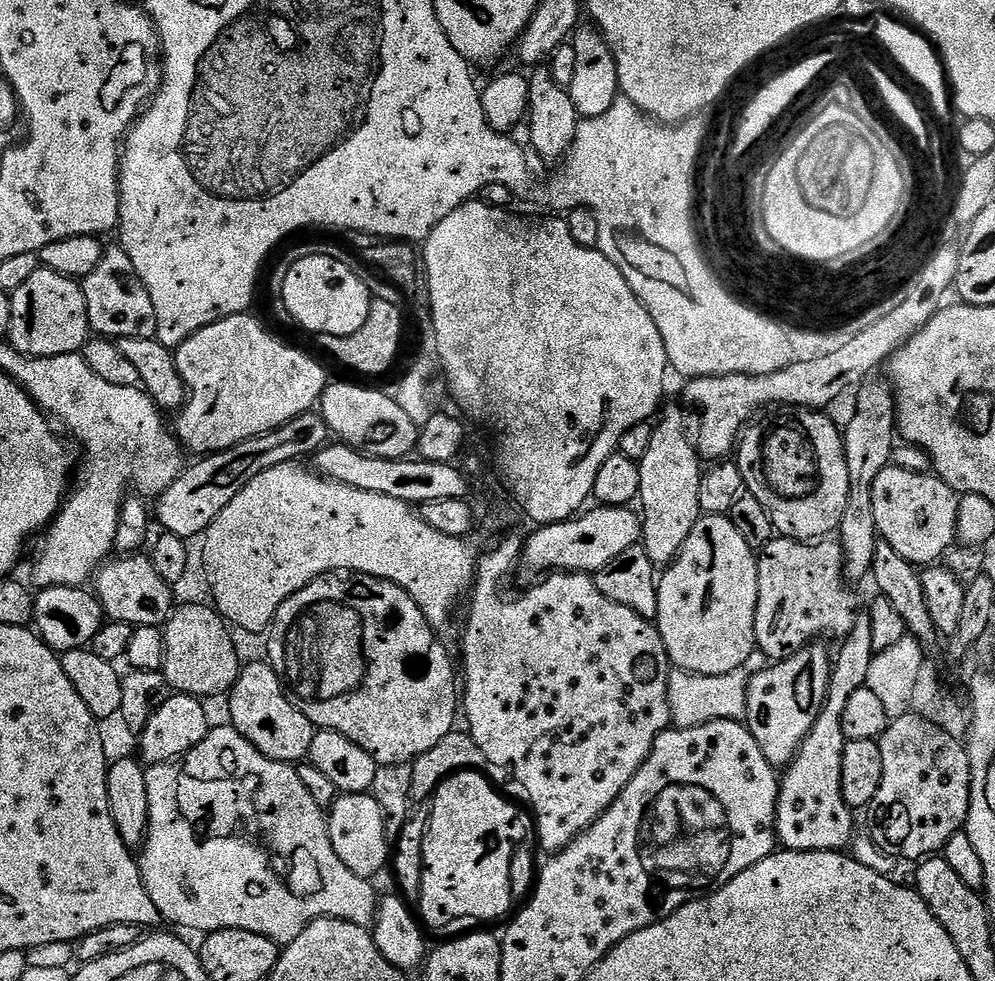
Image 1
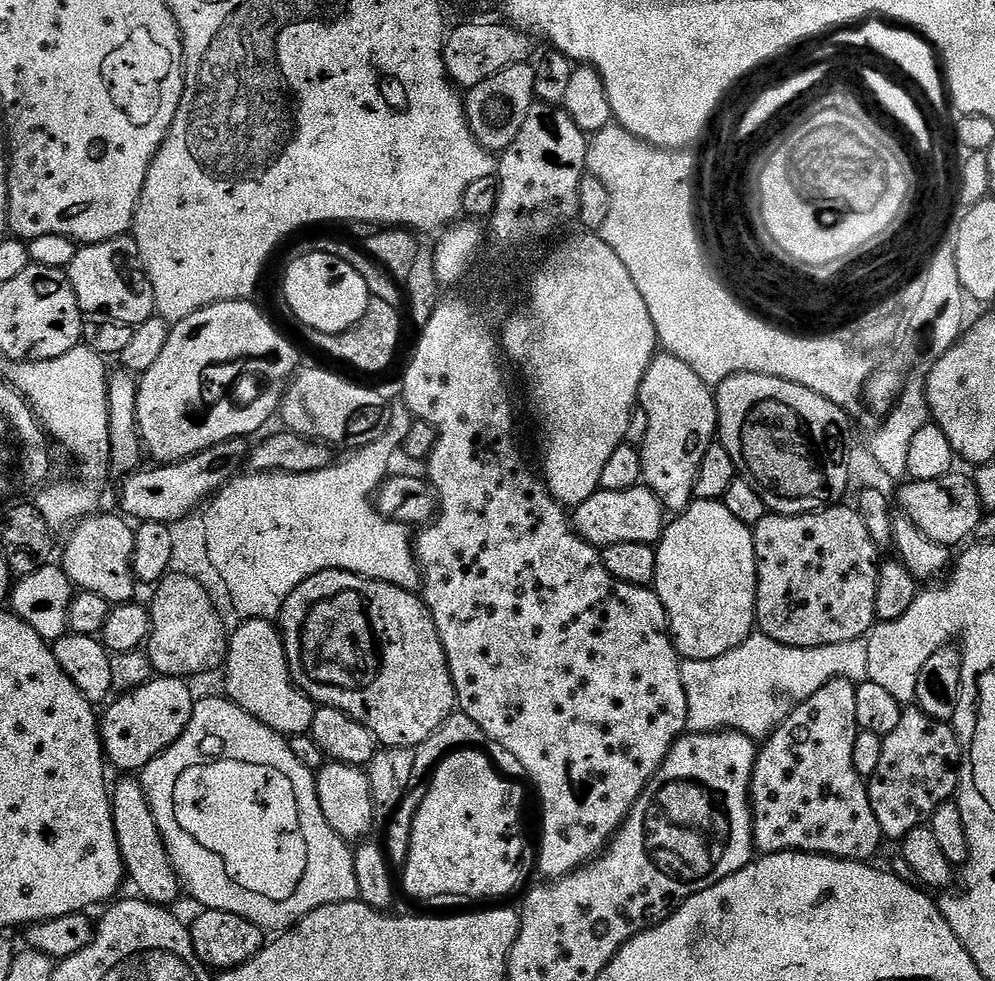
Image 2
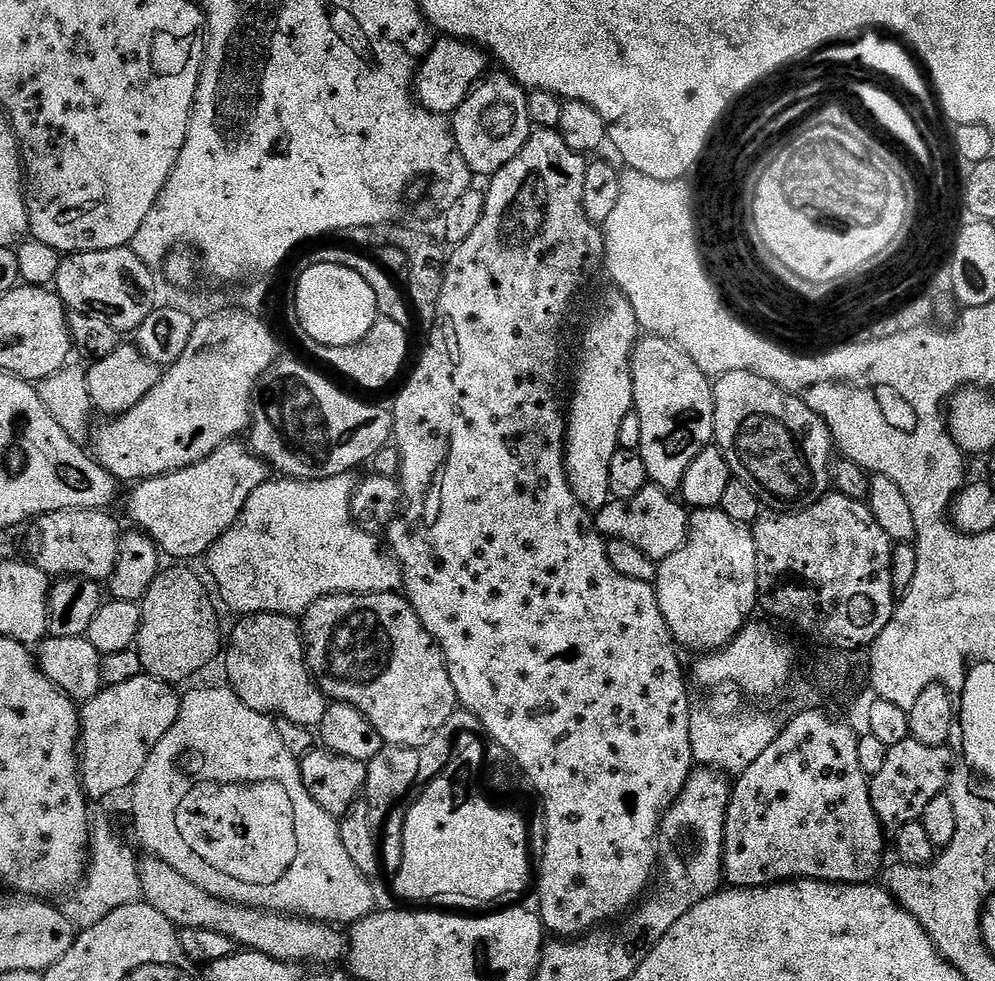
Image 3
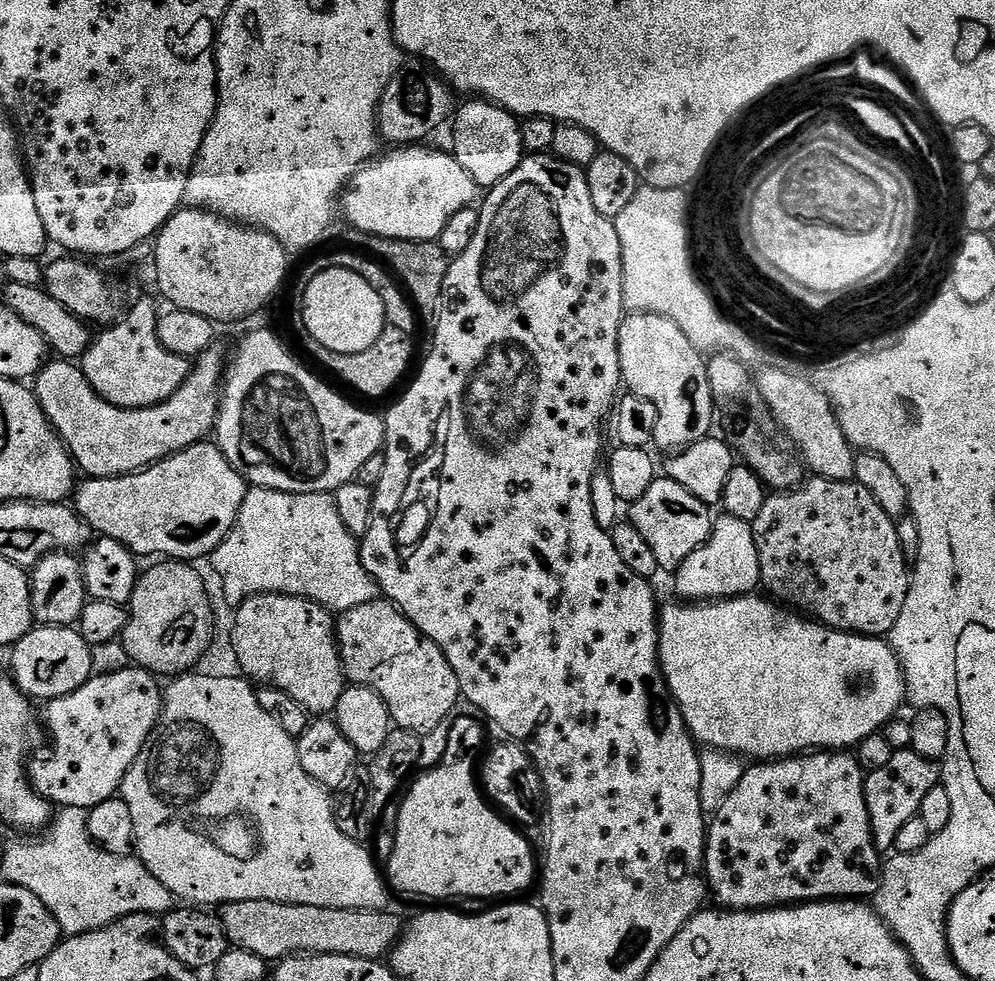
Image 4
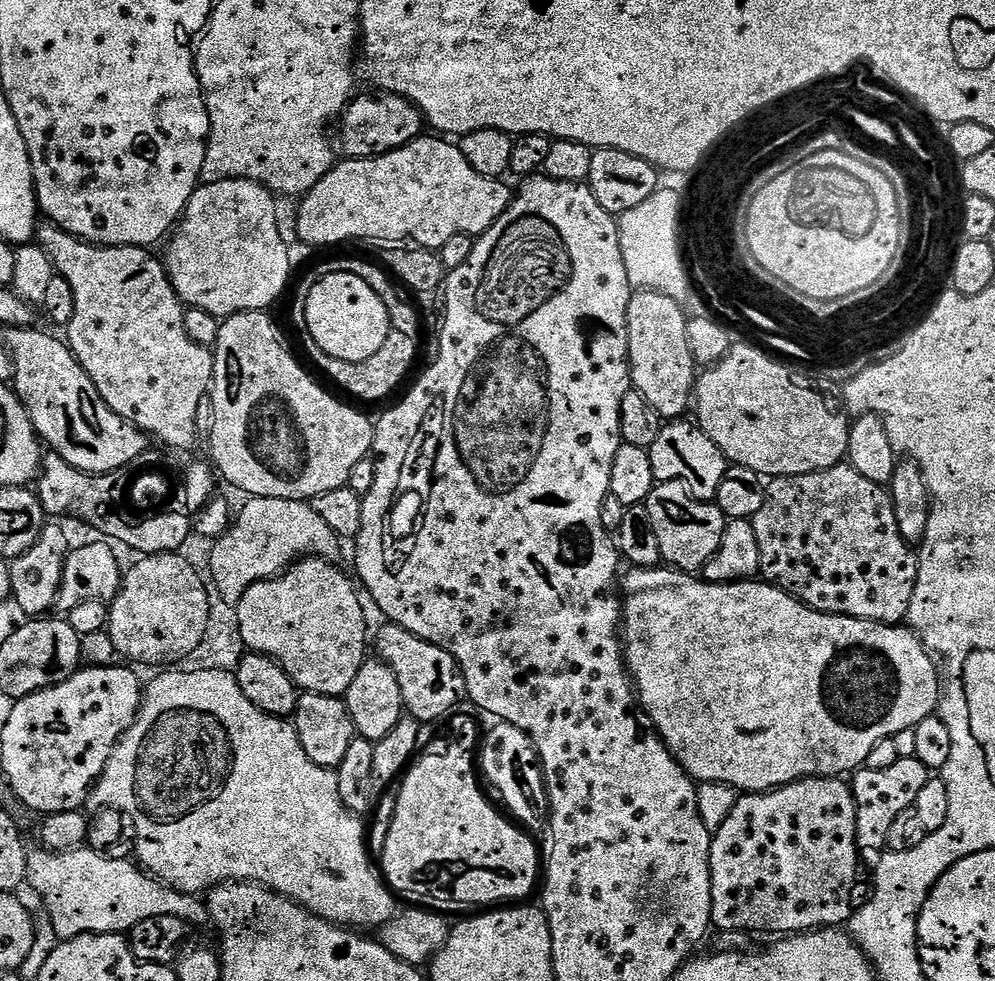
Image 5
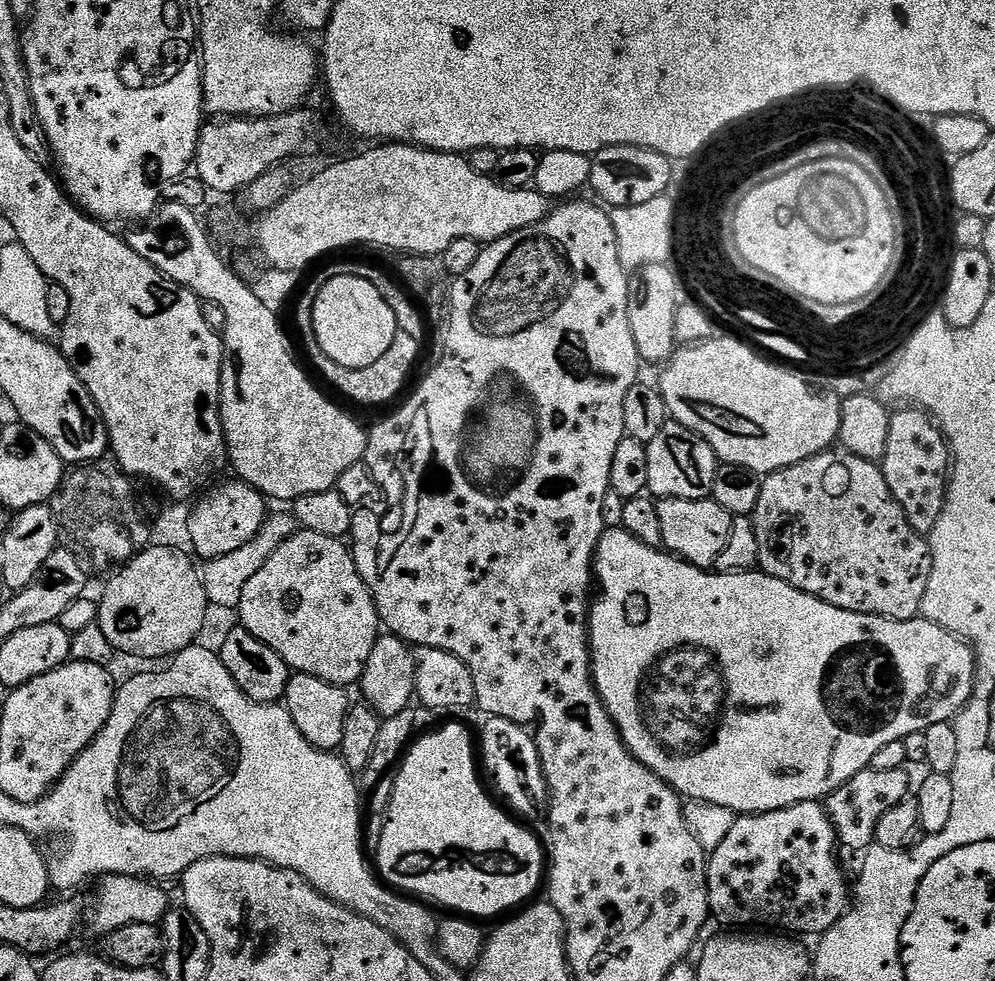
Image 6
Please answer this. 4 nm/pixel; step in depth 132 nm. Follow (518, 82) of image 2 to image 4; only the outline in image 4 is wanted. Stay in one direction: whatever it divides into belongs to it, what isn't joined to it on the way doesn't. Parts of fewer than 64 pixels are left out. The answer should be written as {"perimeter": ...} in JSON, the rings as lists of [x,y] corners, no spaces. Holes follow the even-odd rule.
{"perimeter":[[[472,98],[469,101],[455,111],[450,150],[459,165],[474,178],[477,187],[491,188],[502,178],[508,177],[523,160],[520,122],[499,104],[483,98]]]}

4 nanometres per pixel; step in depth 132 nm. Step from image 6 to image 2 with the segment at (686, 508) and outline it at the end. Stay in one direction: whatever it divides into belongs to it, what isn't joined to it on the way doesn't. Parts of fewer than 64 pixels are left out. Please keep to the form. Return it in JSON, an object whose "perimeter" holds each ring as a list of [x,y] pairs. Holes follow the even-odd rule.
{"perimeter":[[[637,486],[621,492],[601,490],[595,492],[590,498],[586,498],[586,502],[575,505],[574,531],[597,550],[622,542],[655,545],[664,535],[666,527],[664,516],[666,517],[664,505],[647,486]]]}

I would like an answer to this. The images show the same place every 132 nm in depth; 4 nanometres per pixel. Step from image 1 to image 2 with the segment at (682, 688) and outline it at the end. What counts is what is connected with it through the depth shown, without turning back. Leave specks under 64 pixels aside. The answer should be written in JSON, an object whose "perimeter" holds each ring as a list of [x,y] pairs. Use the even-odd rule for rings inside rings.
{"perimeter":[[[763,634],[747,636],[734,650],[709,660],[684,660],[680,665],[682,686],[688,699],[687,731],[741,732],[749,739],[763,741],[780,727],[790,703],[809,700],[826,682],[868,679],[870,654],[867,639],[838,642],[817,648],[795,648]]]}

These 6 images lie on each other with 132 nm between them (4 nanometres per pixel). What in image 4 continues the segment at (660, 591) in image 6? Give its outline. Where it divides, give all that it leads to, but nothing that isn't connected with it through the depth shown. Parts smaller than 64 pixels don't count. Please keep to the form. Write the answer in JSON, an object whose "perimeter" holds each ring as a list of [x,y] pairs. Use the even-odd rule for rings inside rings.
{"perimeter":[[[760,594],[733,596],[727,600],[711,602],[675,602],[659,609],[658,629],[660,631],[660,670],[668,691],[680,708],[688,733],[697,745],[708,750],[731,752],[752,762],[783,760],[786,756],[807,754],[813,750],[852,750],[868,736],[877,735],[906,700],[904,674],[901,671],[896,652],[887,639],[878,636],[860,636],[856,632],[840,632],[827,628],[811,618],[805,618]]]}

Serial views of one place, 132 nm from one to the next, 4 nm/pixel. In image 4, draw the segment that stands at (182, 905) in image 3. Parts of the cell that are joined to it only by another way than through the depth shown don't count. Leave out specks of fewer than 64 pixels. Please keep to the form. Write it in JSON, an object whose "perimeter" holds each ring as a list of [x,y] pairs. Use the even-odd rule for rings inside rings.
{"perimeter":[[[247,900],[223,905],[219,909],[218,919],[231,947],[250,950],[250,954],[258,954],[258,958],[269,962],[279,962],[301,954],[334,954],[383,961],[391,953],[402,931],[402,920],[400,924],[399,918],[390,913],[375,908],[338,910],[269,900]]]}

